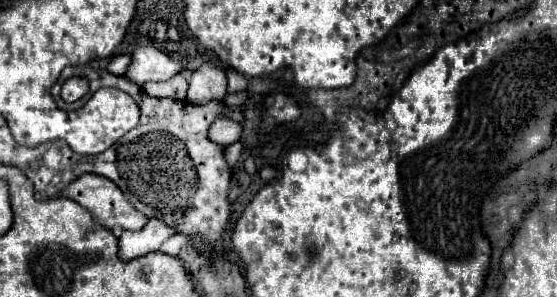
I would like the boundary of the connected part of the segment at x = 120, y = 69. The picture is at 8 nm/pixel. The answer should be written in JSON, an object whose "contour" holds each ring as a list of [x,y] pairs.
{"contour":[[[123,54],[123,56],[115,56],[111,62],[109,62],[109,66],[107,66],[107,70],[111,72],[111,74],[117,74],[117,76],[125,76],[125,72],[127,72],[127,66],[131,64],[131,56],[129,54]]]}

